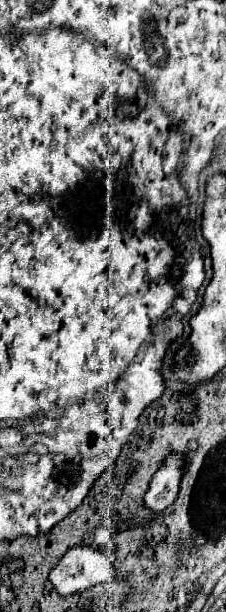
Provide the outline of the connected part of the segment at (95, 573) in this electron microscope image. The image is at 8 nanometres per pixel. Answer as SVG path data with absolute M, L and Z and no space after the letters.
M77 546L67 551L50 570L48 580L62 596L86 590L94 584L110 582L116 576L114 562L90 546Z

